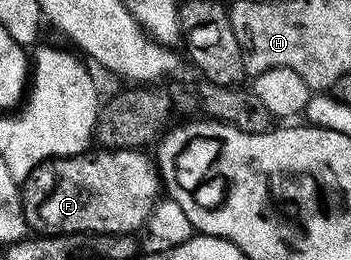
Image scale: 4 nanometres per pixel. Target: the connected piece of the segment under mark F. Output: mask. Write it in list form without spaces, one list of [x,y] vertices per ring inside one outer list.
[[[95,148],[90,152],[71,157],[50,158],[33,168],[21,182],[20,204],[28,227],[40,235],[91,234],[134,235],[147,224],[151,209],[161,197],[161,179],[158,169],[142,149],[116,150],[114,148]]]

